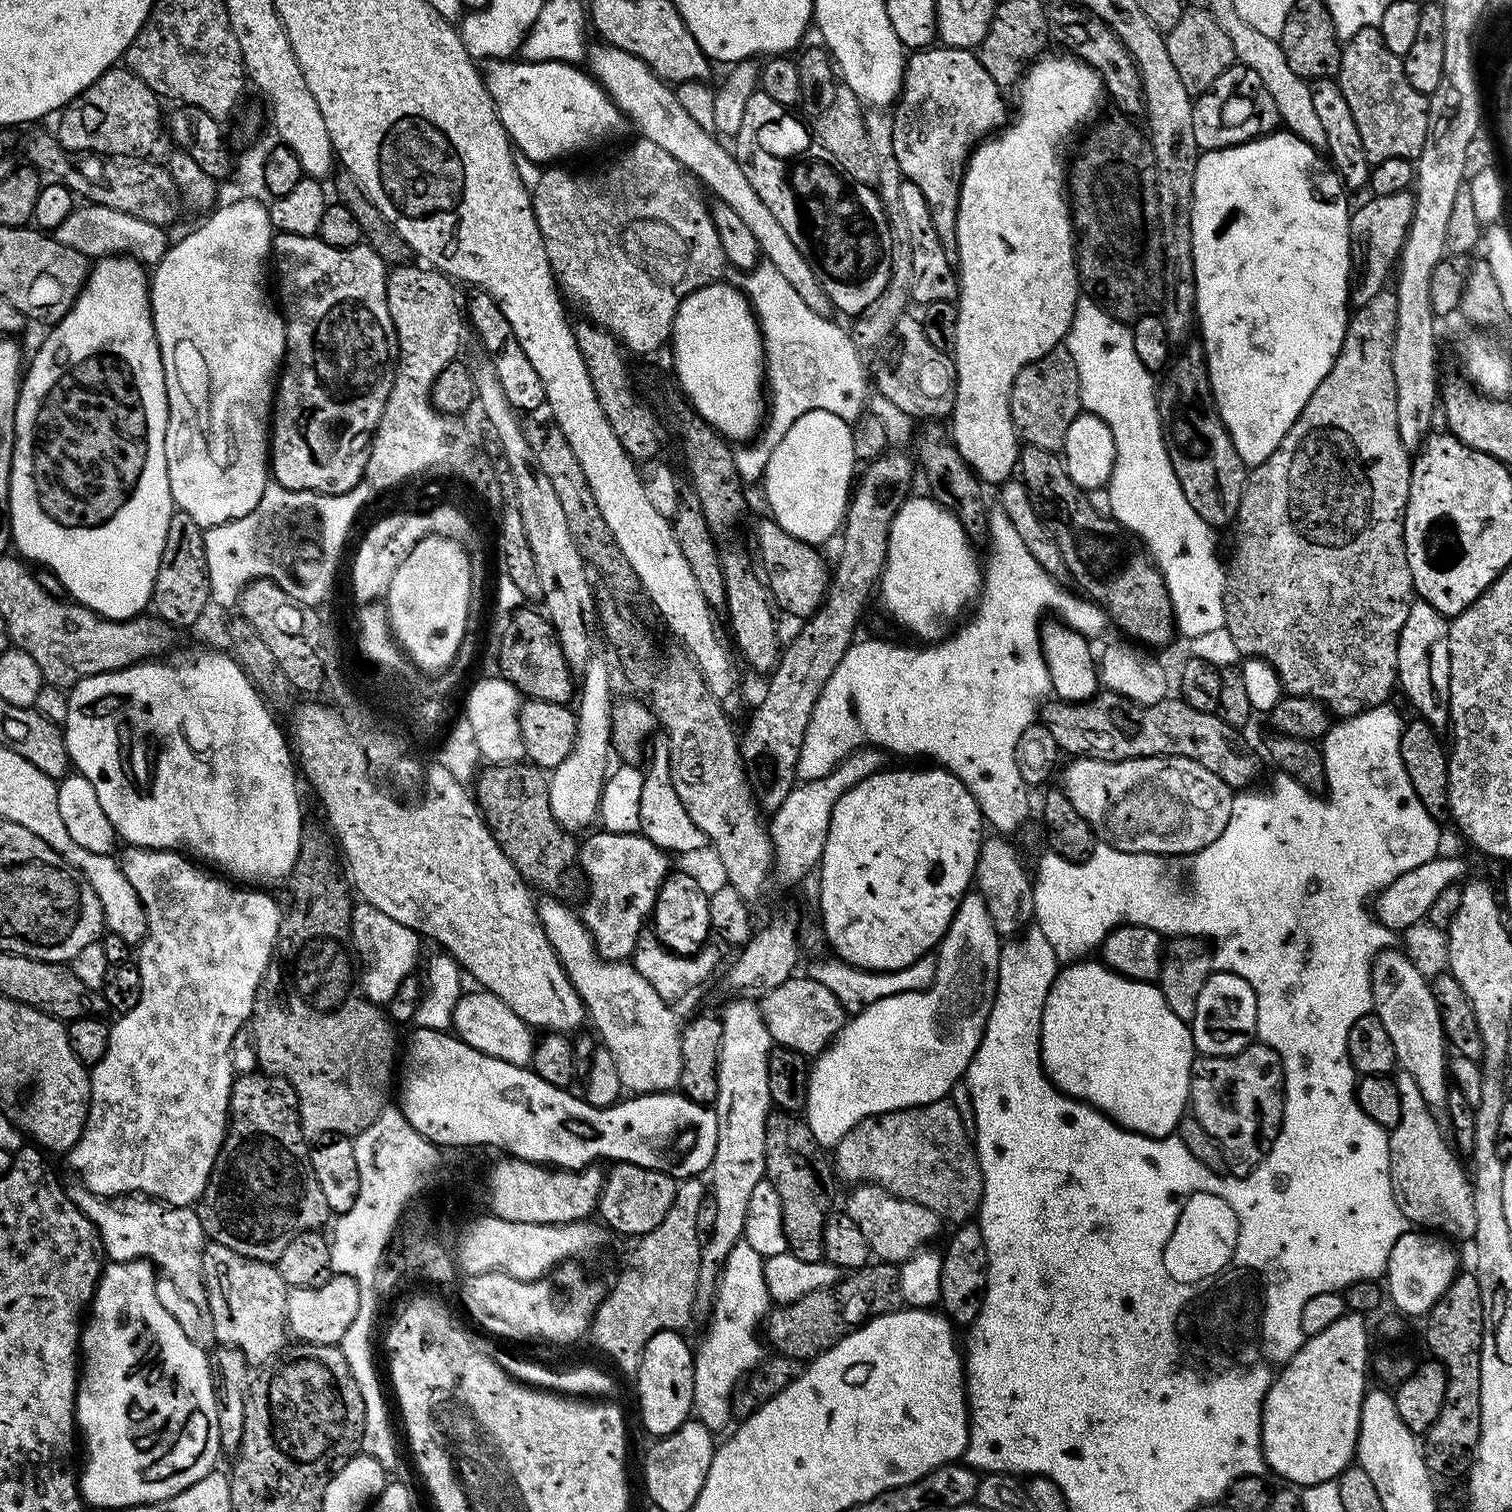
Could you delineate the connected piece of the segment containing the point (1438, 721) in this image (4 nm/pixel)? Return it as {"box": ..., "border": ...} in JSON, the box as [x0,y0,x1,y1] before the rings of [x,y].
{"box":[1398,598,1450,730],"border":[[[1416,598],[1406,614],[1406,626],[1398,638],[1399,691],[1416,707],[1415,715],[1437,730],[1449,727],[1450,721],[1450,642],[1449,617],[1442,615],[1430,602]]]}

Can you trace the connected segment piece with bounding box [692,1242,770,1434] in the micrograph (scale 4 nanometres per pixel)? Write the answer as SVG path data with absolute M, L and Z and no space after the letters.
M743 1242L736 1243L730 1250L729 1256L725 1260L723 1271L720 1273L719 1284L716 1287L715 1300L712 1301L710 1315L707 1317L708 1329L704 1332L704 1337L700 1340L700 1348L695 1349L696 1369L694 1370L694 1402L692 1411L695 1419L701 1420L704 1425L714 1434L728 1424L728 1419L734 1416L734 1393L738 1385L747 1377L748 1373L760 1363L762 1353L760 1353L760 1340L756 1337L756 1331L761 1331L762 1321L770 1311L770 1297L766 1278L764 1277L765 1257L754 1250L754 1246Z

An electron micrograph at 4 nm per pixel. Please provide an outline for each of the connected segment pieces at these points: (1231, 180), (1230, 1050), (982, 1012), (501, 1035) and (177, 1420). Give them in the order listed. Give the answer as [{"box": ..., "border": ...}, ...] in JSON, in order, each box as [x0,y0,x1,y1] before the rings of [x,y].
[{"box":[1190,130,1352,465],"border":[[[1287,130],[1270,132],[1266,136],[1248,140],[1245,144],[1236,144],[1233,148],[1213,148],[1205,151],[1198,162],[1198,170],[1194,174],[1194,198],[1190,218],[1194,238],[1192,257],[1196,279],[1195,319],[1198,321],[1198,336],[1200,332],[1199,339],[1202,341],[1204,362],[1208,366],[1208,381],[1212,387],[1212,397],[1216,399],[1216,409],[1220,411],[1222,422],[1238,454],[1251,465],[1266,462],[1266,458],[1274,454],[1282,438],[1286,438],[1290,426],[1294,426],[1298,414],[1302,414],[1306,402],[1310,402],[1310,394],[1314,394],[1322,378],[1330,374],[1330,366],[1334,366],[1340,353],[1350,319],[1348,286],[1352,278],[1348,229],[1350,207],[1348,208],[1348,200],[1344,195],[1346,189],[1331,163],[1317,149]]]},{"box":[1190,971,1257,1056],"border":[[[1213,971],[1198,994],[1194,1018],[1190,1023],[1195,1051],[1205,1056],[1238,1054],[1253,1043],[1257,1018],[1256,995],[1250,982],[1233,972]]]},{"box":[806,890,1002,1150],"border":[[[972,890],[969,891],[967,896],[962,898],[962,902],[958,906],[958,910],[954,914],[954,918],[952,919],[952,924],[946,930],[946,934],[944,935],[943,940],[940,941],[938,945],[938,955],[936,956],[936,973],[934,974],[934,978],[932,979],[932,984],[930,987],[925,988],[922,992],[893,992],[887,996],[881,998],[881,1000],[875,1000],[873,1004],[865,1004],[864,1009],[861,1012],[855,1013],[847,1021],[844,1028],[836,1036],[835,1040],[828,1044],[828,1046],[824,1049],[820,1055],[815,1057],[814,1063],[811,1065],[810,1071],[808,1073],[808,1106],[806,1109],[806,1119],[808,1125],[810,1126],[810,1134],[814,1134],[814,1138],[820,1143],[820,1147],[825,1150],[835,1149],[836,1143],[839,1142],[842,1138],[846,1138],[846,1134],[850,1134],[850,1130],[854,1130],[854,1126],[858,1126],[858,1122],[862,1122],[867,1118],[867,1116],[877,1116],[878,1114],[882,1114],[883,1112],[897,1112],[898,1110],[902,1110],[903,1108],[917,1108],[918,1106],[922,1106],[923,1104],[933,1104],[936,1100],[945,1099],[949,1095],[948,1091],[951,1090],[952,1087],[955,1086],[956,1083],[961,1083],[962,1077],[968,1071],[968,1063],[972,1061],[974,1058],[974,1054],[978,1050],[978,1046],[982,1042],[982,1034],[986,1030],[986,1022],[990,1018],[990,1010],[994,1006],[994,998],[996,997],[996,979],[998,978],[998,966],[1000,965],[1000,950],[1002,947],[1002,937],[999,932],[997,932],[996,927],[994,926],[994,918],[990,918],[990,910],[986,910],[986,902],[981,898],[979,891]]]},{"box":[451,991,534,1065],"border":[[[465,991],[453,1008],[451,1027],[455,1035],[478,1051],[502,1062],[531,1065],[534,1055],[534,1032],[530,1025],[518,1018],[518,1014],[514,1014],[514,1010],[510,1010],[510,1006],[506,1006],[506,1002],[502,1002],[502,998],[498,998],[493,992],[475,991]]]},{"box":[76,1260,222,1510],"border":[[[118,1260],[105,1263],[104,1271],[100,1273],[100,1280],[96,1284],[96,1292],[92,1295],[90,1315],[80,1333],[79,1355],[82,1357],[82,1371],[79,1373],[76,1385],[76,1427],[82,1437],[82,1452],[88,1457],[84,1460],[84,1469],[82,1467],[79,1469],[78,1483],[85,1505],[91,1507],[93,1504],[96,1508],[130,1510],[136,1504],[159,1505],[174,1494],[194,1486],[194,1482],[206,1478],[206,1474],[217,1471],[216,1459],[222,1456],[209,1353],[205,1350],[203,1352],[184,1333],[183,1326],[168,1313],[167,1306],[160,1301],[160,1296],[156,1293],[156,1276],[158,1277],[157,1269],[150,1260]]]}]

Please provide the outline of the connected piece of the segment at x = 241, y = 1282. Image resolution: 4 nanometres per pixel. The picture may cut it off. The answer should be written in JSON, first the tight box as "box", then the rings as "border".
{"box":[202,1242,290,1366],"border":[[[212,1242],[204,1249],[202,1270],[204,1271],[204,1288],[208,1291],[206,1311],[212,1319],[212,1332],[217,1336],[217,1341],[221,1345],[237,1348],[252,1366],[267,1365],[281,1355],[286,1348],[284,1336],[286,1337],[288,1327],[287,1294],[290,1288],[285,1284],[275,1263],[264,1264],[260,1260],[248,1260],[234,1250]]]}

